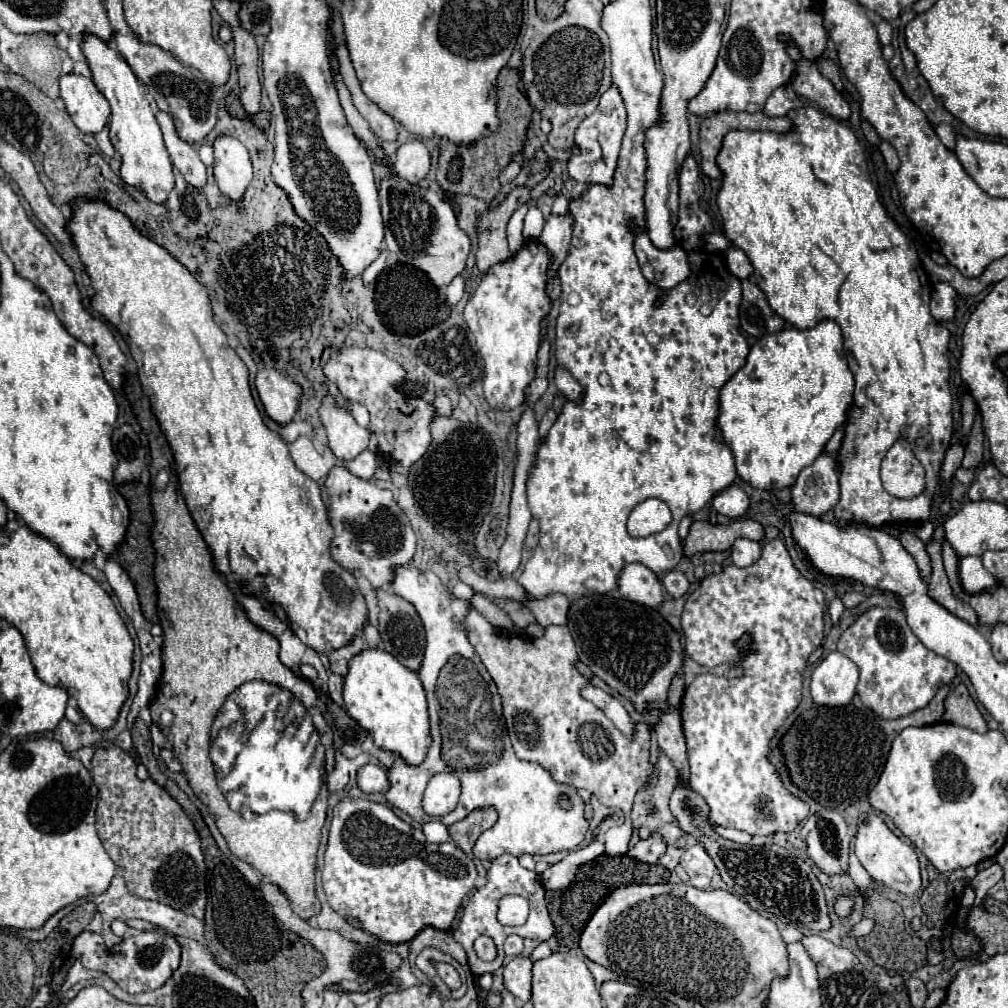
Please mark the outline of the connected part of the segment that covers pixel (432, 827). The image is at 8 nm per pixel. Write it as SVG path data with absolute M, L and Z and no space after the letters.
M429 821L423 825L427 843L445 843L449 841L449 829L441 821Z

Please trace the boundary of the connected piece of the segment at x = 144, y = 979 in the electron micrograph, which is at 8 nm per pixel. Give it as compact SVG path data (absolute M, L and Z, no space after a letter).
M83 931L73 941L73 955L83 963L83 967L103 971L105 975L109 975L127 993L143 993L161 987L173 975L175 967L179 967L181 947L173 939L173 935L163 935L157 931L141 931L121 939L121 943L117 943L113 949L107 949L99 933Z

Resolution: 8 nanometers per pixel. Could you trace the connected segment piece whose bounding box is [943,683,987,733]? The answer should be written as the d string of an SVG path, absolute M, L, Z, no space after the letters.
M959 683L957 687L951 689L951 693L945 699L945 713L943 713L943 721L947 723L955 723L961 727L969 727L973 731L987 731L987 723L983 719L983 715L979 713L977 705L973 703L967 687L963 683Z

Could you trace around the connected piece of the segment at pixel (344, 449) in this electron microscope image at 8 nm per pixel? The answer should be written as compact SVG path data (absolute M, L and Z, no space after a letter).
M331 395L321 399L319 417L327 431L327 445L339 461L349 461L369 447L369 431L357 425L345 407L331 403Z

